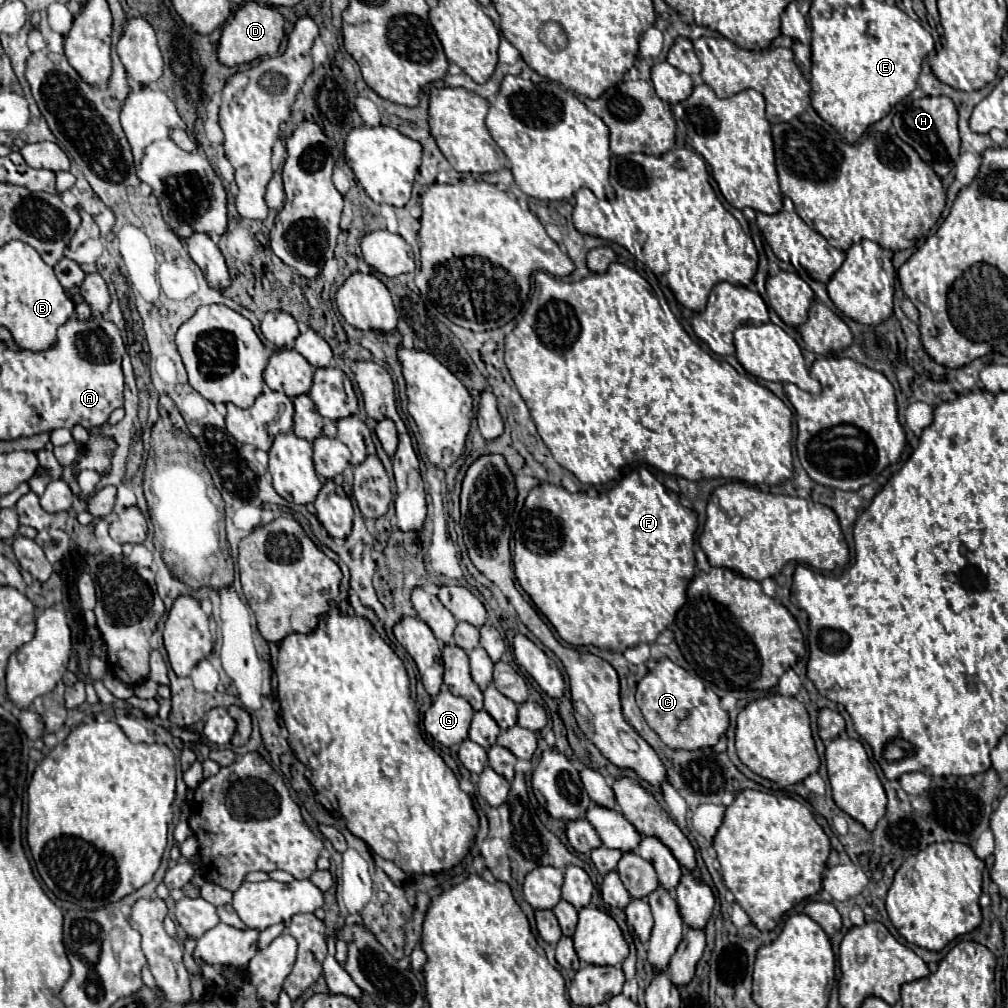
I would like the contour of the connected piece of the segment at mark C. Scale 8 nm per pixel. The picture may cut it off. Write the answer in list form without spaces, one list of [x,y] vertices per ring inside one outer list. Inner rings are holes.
[[[661,658],[655,670],[647,672],[647,676],[637,684],[635,698],[647,724],[657,732],[663,744],[673,750],[715,746],[729,726],[729,716],[719,706],[719,696],[707,688],[703,680],[673,664],[669,658]]]

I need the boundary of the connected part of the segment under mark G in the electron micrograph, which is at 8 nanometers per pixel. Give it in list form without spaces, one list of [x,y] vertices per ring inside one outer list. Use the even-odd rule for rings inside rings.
[[[447,688],[439,692],[431,708],[425,712],[425,730],[443,746],[461,744],[467,738],[473,708],[467,700],[453,696]]]

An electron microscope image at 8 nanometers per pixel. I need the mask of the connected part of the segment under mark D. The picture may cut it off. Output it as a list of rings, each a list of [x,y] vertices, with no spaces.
[[[247,2],[243,4],[233,20],[229,20],[223,30],[221,30],[221,40],[219,40],[219,46],[217,46],[217,58],[223,66],[241,66],[241,64],[247,64],[255,58],[261,58],[261,56],[275,56],[277,50],[279,50],[279,44],[283,40],[283,16],[271,8],[271,6],[263,6],[263,4],[257,4],[257,2]]]

